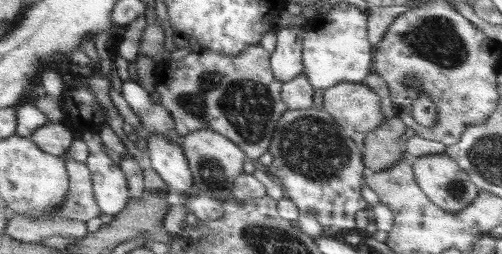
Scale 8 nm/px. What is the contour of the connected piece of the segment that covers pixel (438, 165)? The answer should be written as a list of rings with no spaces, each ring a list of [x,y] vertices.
[[[444,153],[418,157],[412,168],[429,201],[449,213],[464,210],[480,193],[459,164]]]

